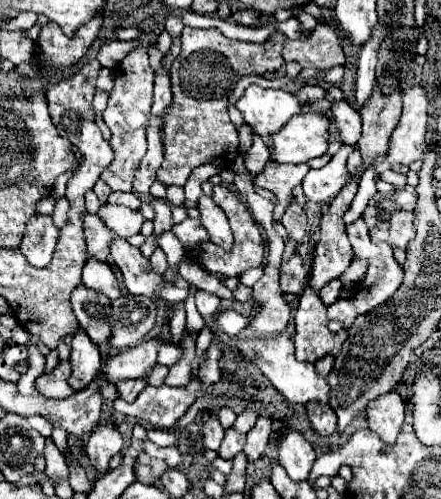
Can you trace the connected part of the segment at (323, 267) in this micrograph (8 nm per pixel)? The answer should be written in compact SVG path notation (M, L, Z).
M354 181L346 183L346 187L336 195L336 199L328 205L328 209L326 209L324 215L322 215L322 221L320 221L320 241L316 243L314 263L312 263L312 271L310 271L310 287L312 287L316 293L318 293L320 287L324 287L328 281L340 277L340 275L348 269L348 265L350 265L350 261L352 261L352 257L354 257L352 247L350 247L350 243L348 243L348 237L346 237L346 227L344 227L342 215L344 215L344 211L350 207L356 191L358 191L358 185L356 185Z

